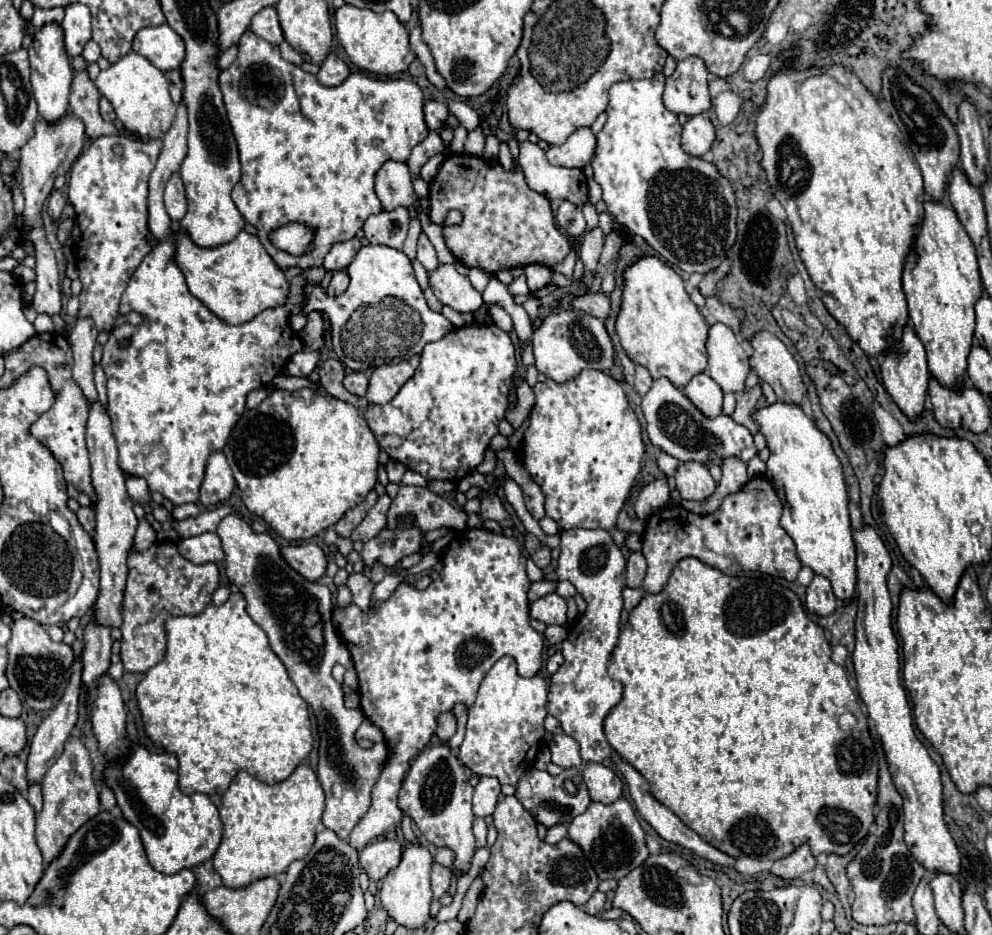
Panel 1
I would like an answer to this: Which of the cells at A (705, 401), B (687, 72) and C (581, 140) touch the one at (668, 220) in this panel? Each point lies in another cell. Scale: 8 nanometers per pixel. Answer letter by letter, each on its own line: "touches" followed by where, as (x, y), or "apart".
A: apart
B: touches (663, 101)
C: touches (595, 149)

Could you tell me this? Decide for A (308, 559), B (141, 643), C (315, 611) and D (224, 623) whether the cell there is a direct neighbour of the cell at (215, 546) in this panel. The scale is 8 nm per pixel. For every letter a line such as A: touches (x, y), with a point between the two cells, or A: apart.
A: apart
B: touches (194, 562)
C: touches (221, 546)
D: apart

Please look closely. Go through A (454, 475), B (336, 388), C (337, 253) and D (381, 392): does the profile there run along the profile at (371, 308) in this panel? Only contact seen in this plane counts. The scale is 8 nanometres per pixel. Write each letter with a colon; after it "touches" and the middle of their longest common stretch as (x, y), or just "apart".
A: touches (437, 340)
B: touches (340, 361)
C: touches (354, 257)
D: touches (394, 363)

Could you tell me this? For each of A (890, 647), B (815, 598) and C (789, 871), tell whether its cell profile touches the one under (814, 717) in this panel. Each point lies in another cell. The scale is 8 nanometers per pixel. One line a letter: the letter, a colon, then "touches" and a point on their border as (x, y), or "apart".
A: touches (865, 712)
B: touches (806, 610)
C: touches (797, 848)

